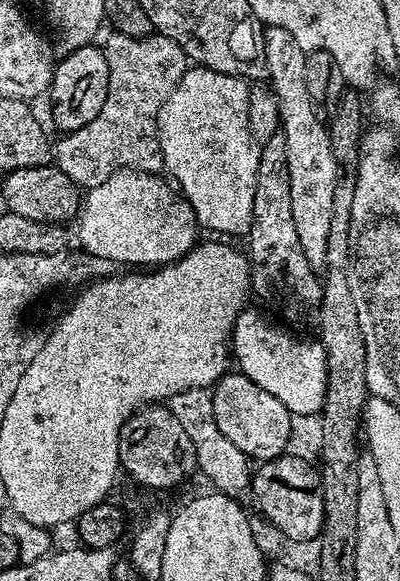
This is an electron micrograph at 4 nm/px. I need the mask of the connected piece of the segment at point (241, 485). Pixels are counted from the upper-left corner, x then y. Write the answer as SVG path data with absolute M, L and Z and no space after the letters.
M203 388L201 390L185 390L179 394L173 394L168 399L168 408L176 420L180 420L180 425L184 432L188 432L188 440L192 440L192 448L196 448L196 460L198 470L208 481L213 489L220 494L226 494L230 498L241 499L242 493L246 494L251 489L252 462L247 458L220 428L216 428L216 420L212 416L210 407L211 391Z

